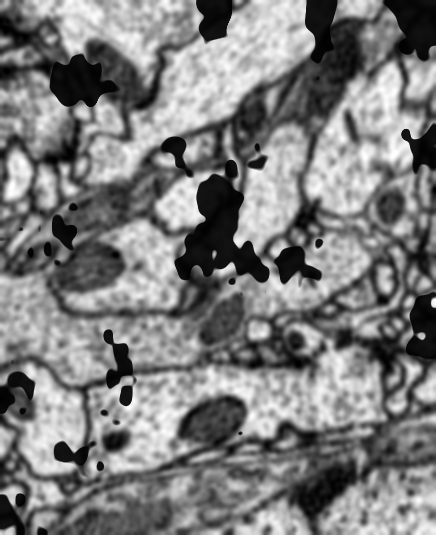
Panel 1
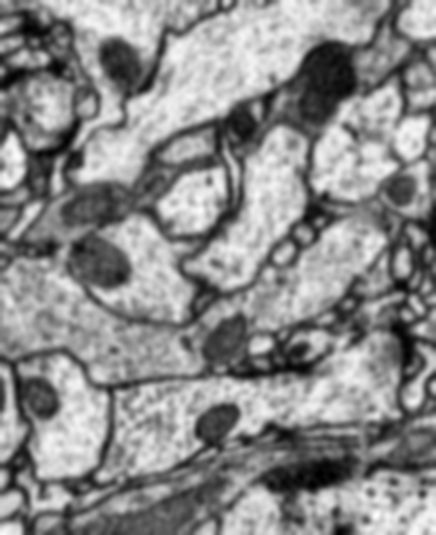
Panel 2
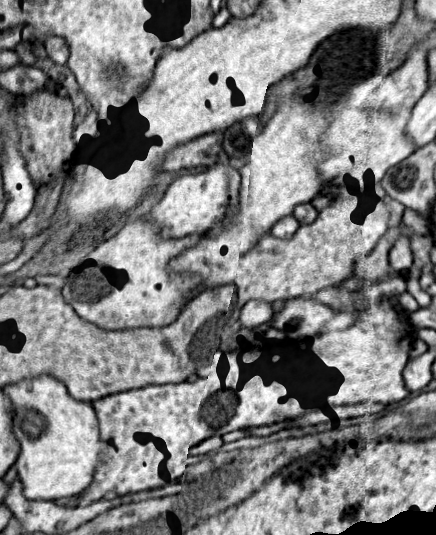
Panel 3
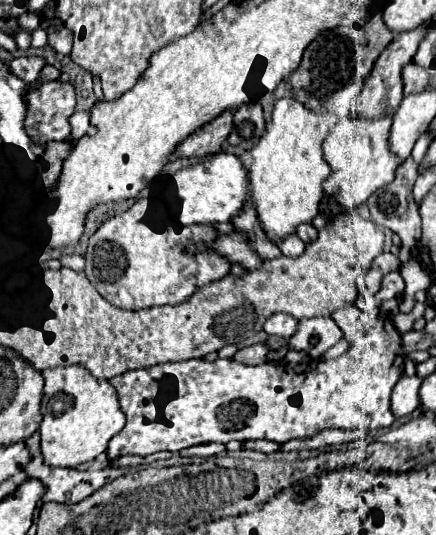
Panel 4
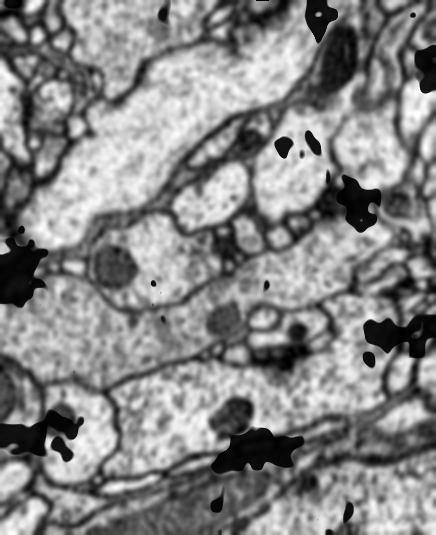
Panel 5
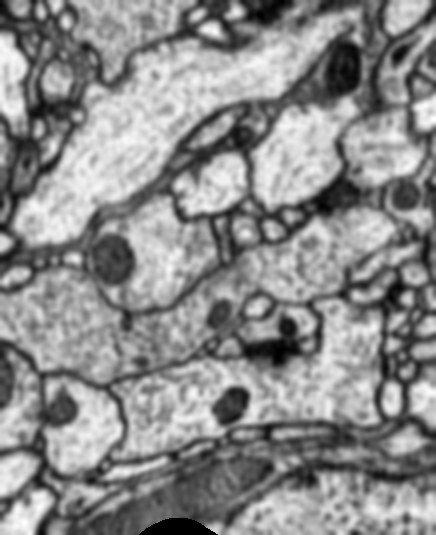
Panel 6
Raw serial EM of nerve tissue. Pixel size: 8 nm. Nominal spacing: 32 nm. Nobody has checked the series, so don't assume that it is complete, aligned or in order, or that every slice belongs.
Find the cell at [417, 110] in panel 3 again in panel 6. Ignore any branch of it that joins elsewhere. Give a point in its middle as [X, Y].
[427, 113]

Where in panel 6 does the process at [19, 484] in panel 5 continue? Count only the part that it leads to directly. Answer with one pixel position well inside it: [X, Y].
[1, 481]

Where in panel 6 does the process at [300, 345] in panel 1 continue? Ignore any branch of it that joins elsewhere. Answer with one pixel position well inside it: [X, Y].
[287, 324]

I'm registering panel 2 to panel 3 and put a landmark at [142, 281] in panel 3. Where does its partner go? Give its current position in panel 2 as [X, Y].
[160, 275]

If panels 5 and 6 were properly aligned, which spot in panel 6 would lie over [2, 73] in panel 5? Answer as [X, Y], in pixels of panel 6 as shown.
[6, 54]

